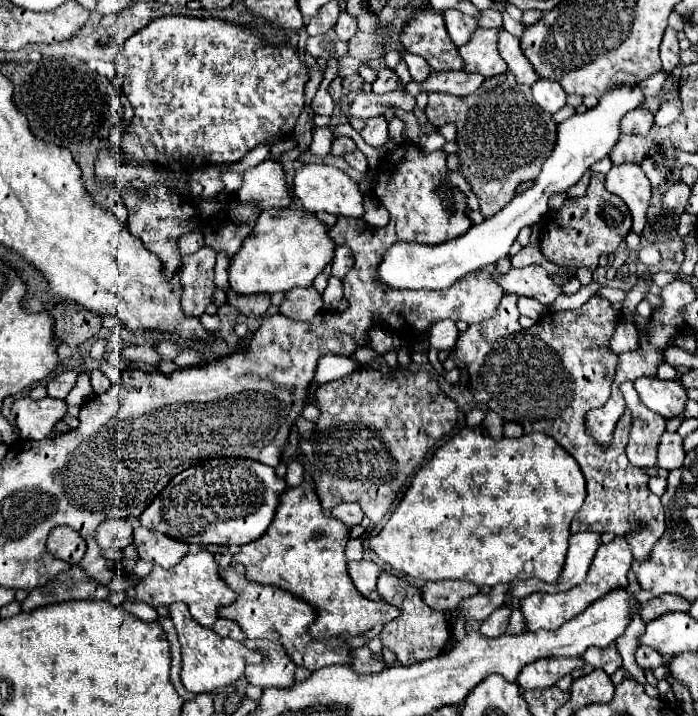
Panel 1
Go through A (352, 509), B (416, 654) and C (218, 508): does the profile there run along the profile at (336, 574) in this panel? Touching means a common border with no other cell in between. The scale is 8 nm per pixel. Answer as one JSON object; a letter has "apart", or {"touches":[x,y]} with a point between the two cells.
{"A":{"touches":[339,519]},"B":{"touches":[393,606]},"C":{"touches":[268,524]}}

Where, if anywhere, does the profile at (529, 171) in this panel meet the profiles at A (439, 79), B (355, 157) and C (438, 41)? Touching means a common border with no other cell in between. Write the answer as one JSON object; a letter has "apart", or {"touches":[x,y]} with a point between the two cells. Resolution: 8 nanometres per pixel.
{"A":{"touches":[456,94]},"B":"apart","C":"apart"}

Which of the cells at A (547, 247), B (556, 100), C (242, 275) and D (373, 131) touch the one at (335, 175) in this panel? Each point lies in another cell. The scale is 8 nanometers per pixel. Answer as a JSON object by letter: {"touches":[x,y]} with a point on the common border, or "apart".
{"A":"apart","B":"apart","C":{"touches":[307,210]},"D":"apart"}

